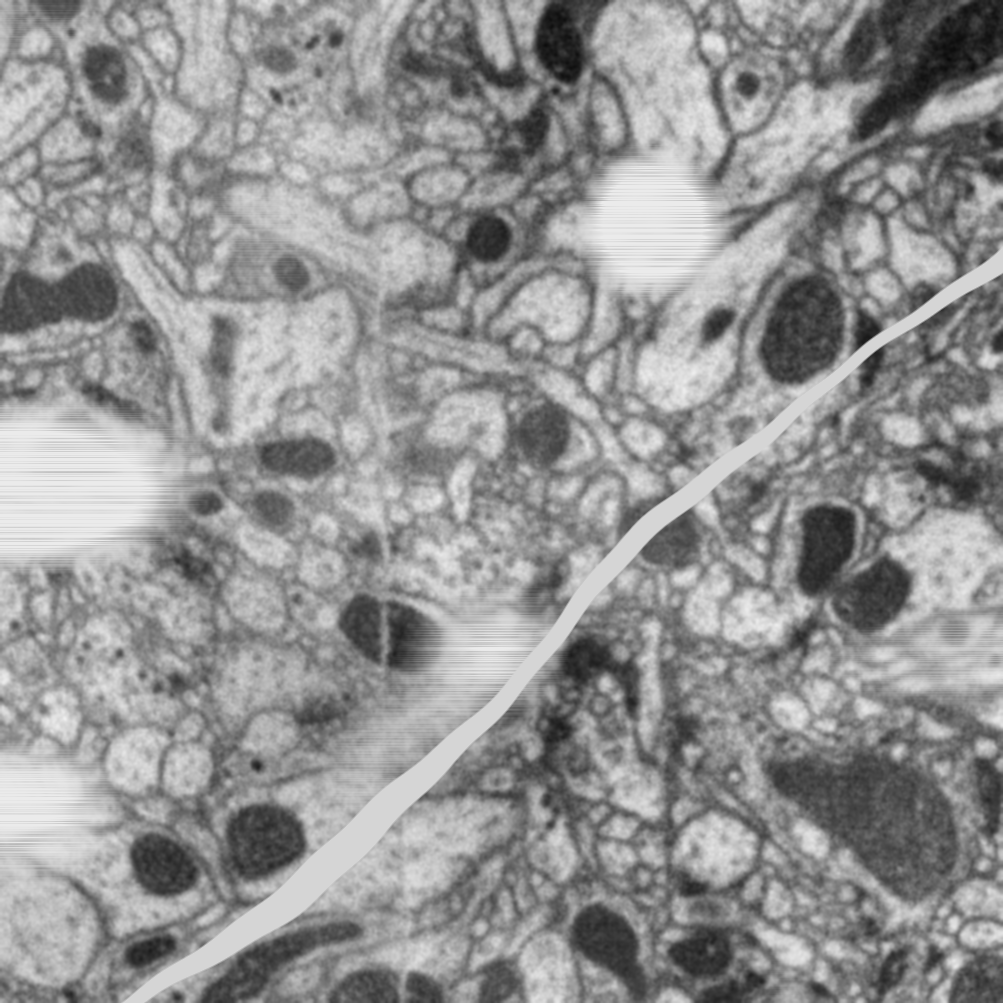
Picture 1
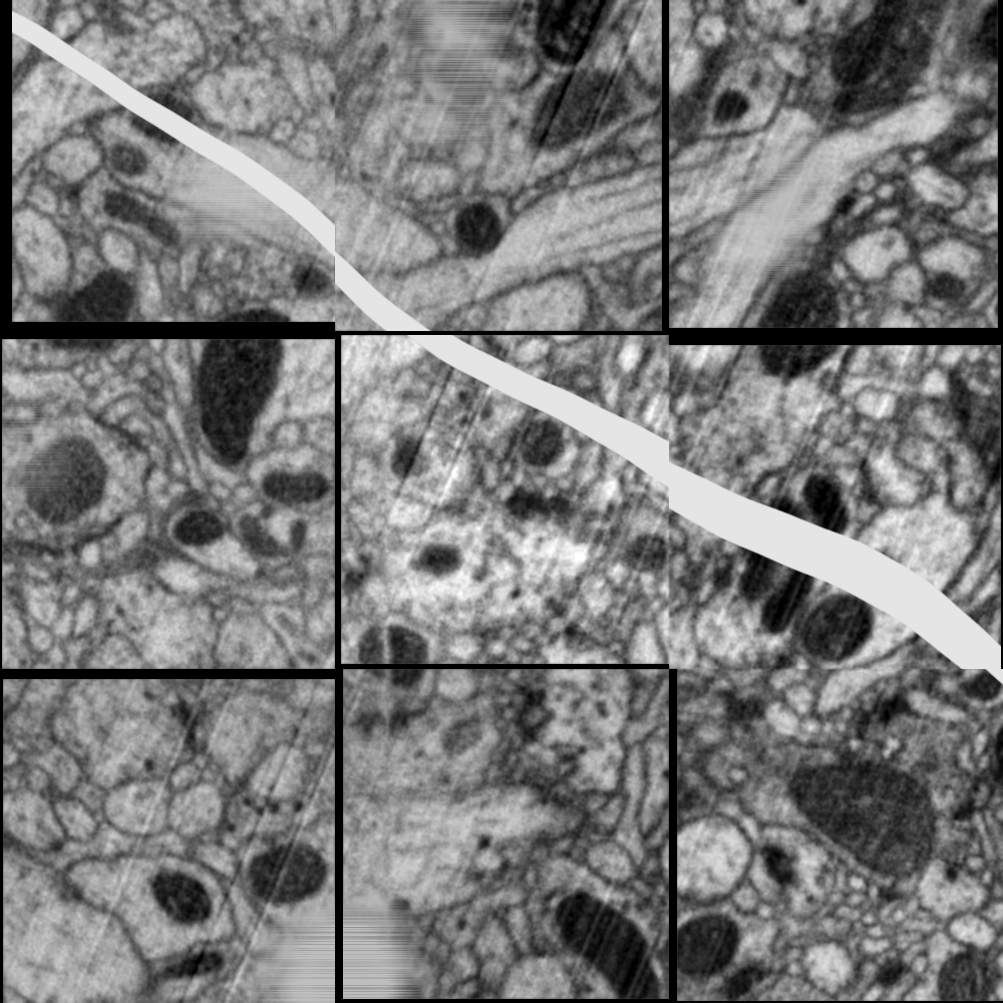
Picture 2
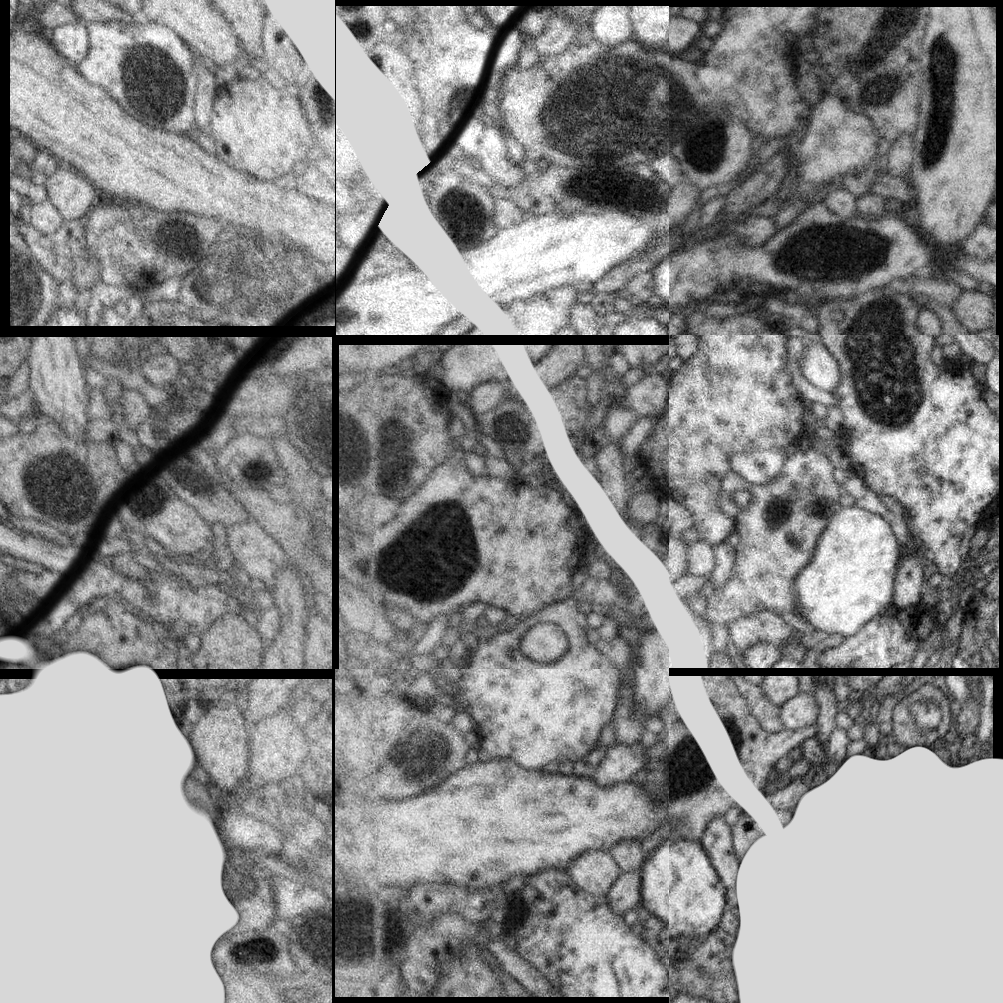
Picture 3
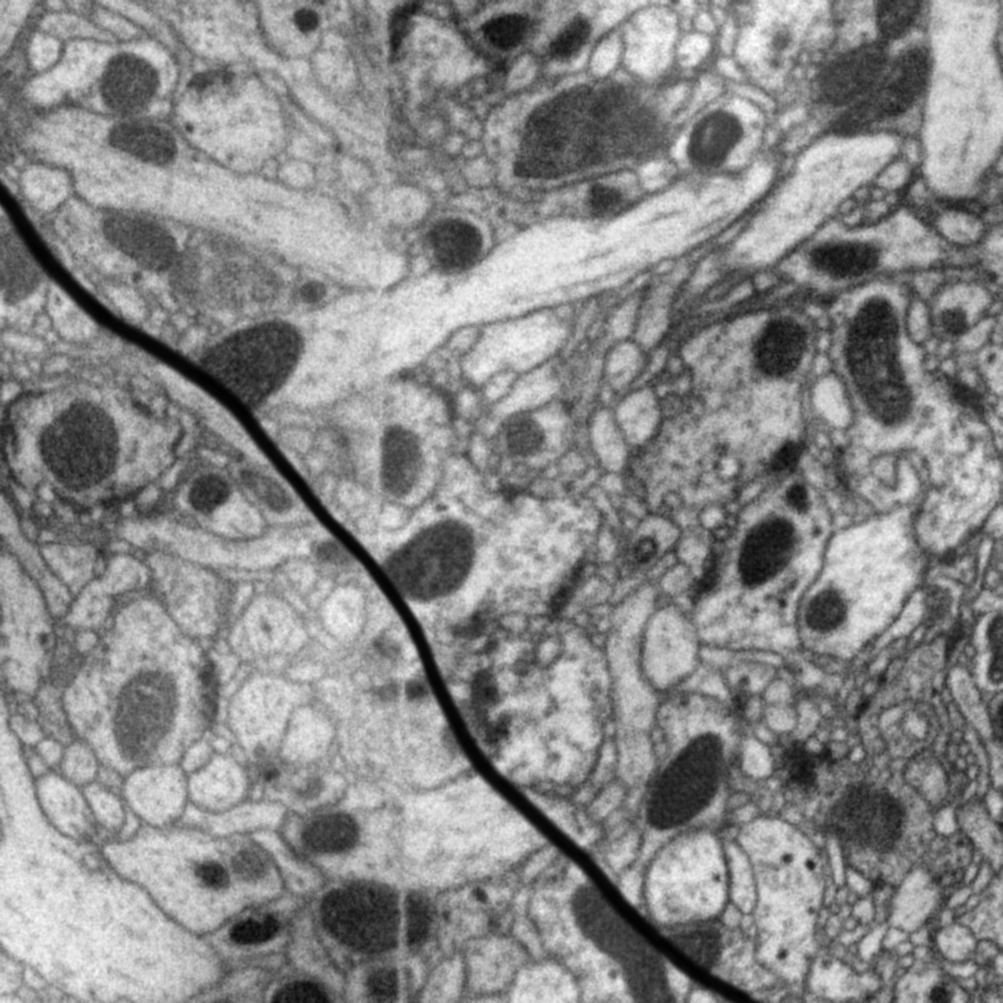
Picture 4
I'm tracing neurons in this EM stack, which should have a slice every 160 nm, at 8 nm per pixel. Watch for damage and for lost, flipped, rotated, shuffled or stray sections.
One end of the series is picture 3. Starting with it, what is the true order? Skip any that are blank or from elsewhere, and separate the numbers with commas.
3, 4, 2, 1

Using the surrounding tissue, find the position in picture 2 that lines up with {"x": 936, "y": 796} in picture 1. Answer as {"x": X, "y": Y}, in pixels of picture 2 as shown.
{"x": 923, "y": 792}

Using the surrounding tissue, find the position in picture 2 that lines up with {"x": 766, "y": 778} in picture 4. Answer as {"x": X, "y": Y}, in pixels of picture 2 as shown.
{"x": 777, "y": 778}

